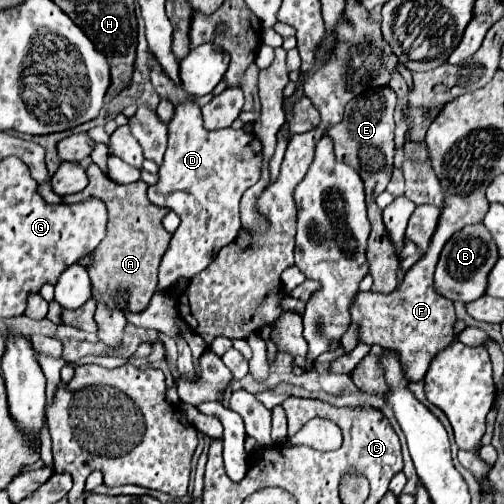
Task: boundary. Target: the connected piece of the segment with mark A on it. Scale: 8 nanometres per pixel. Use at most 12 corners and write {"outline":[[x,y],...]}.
{"outline":[[97,164],[73,204],[99,196],[107,236],[91,252],[91,294],[143,312],[171,234],[143,180],[117,184]]}

